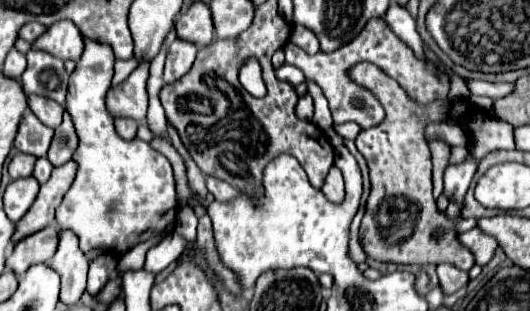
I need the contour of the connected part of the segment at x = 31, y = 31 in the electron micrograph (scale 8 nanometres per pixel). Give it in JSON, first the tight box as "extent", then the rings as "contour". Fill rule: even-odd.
{"extent":[18,22,46,42],"contour":[[[34,22],[34,24],[24,24],[22,30],[20,30],[20,34],[18,34],[18,38],[26,40],[26,42],[34,42],[44,30],[46,30],[46,26],[36,24],[36,22]]]}

